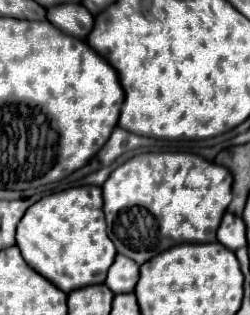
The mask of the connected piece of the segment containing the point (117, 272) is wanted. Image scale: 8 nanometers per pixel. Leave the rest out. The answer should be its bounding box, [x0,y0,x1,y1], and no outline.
[106,255,138,293]

